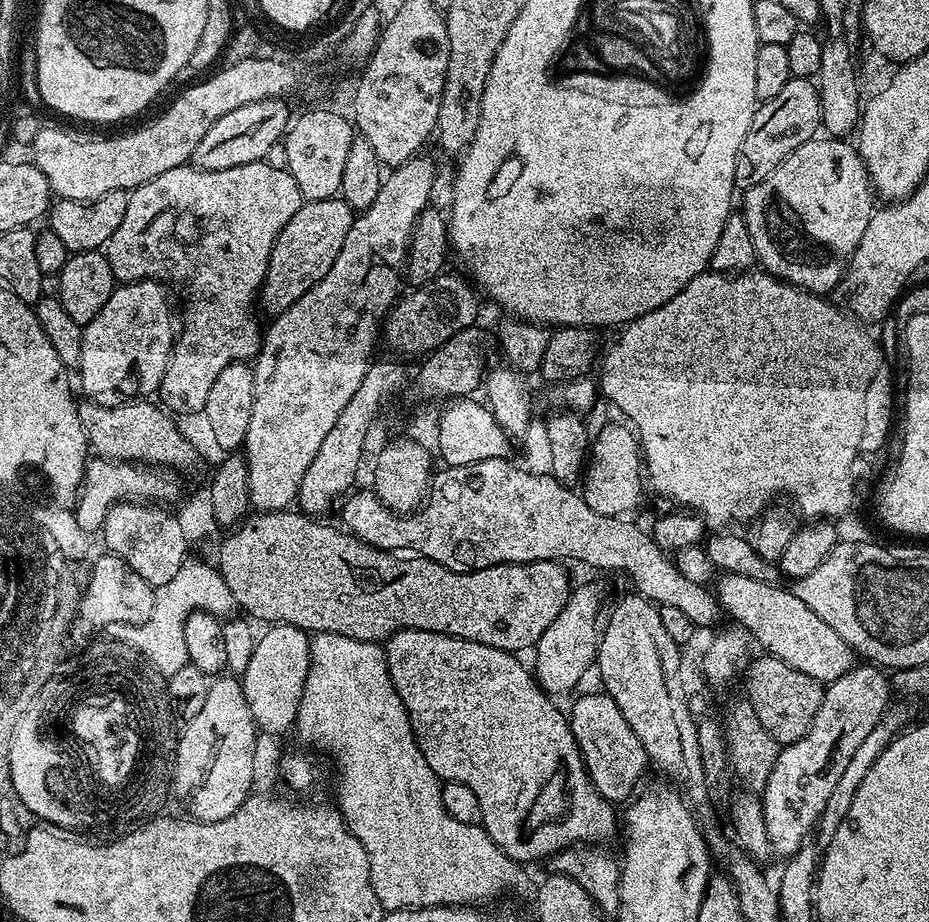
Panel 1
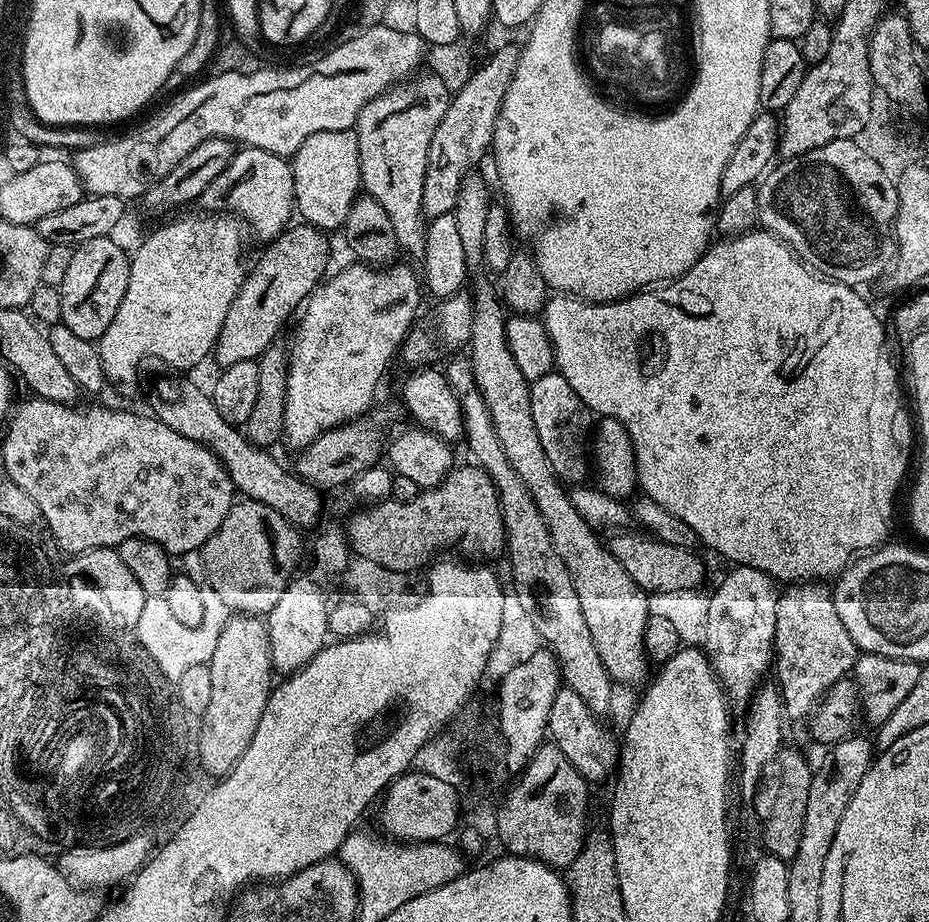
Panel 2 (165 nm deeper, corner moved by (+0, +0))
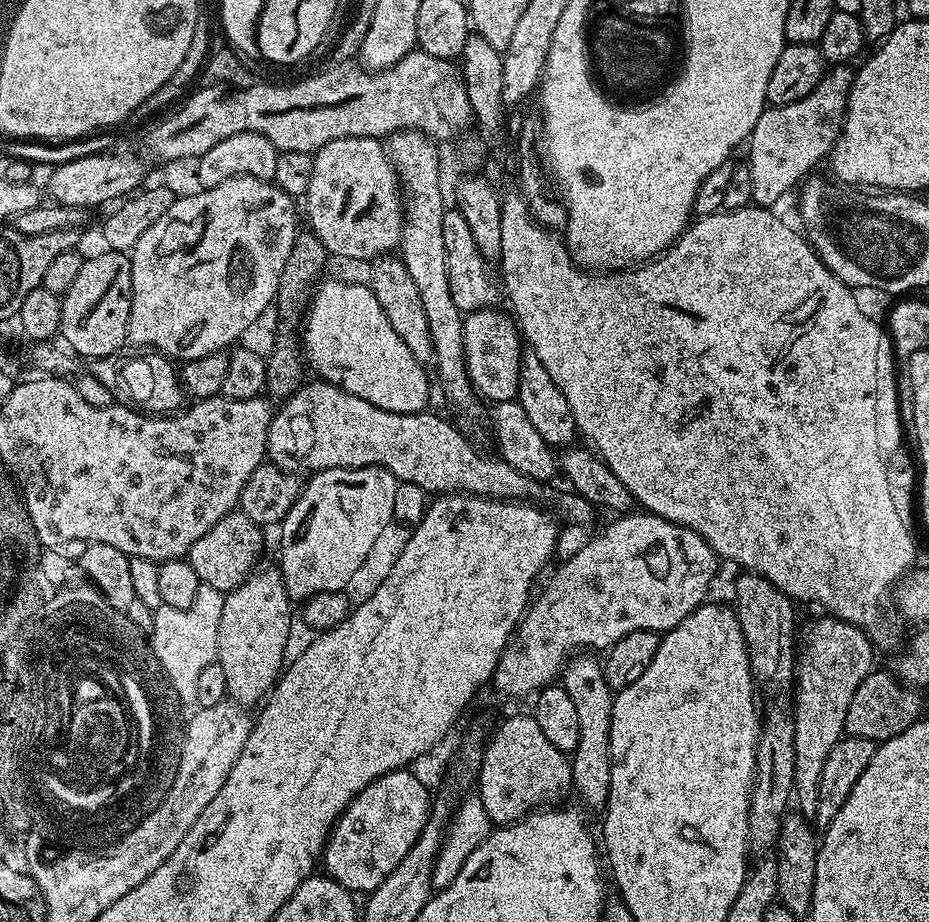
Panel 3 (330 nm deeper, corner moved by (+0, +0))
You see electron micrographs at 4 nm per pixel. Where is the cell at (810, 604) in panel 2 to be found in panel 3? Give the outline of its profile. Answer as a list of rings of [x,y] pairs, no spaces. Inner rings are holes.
[[[820,614],[820,617],[804,632],[804,649],[798,652],[798,663],[795,665],[794,691],[796,690],[796,712],[791,717],[793,724],[794,746],[794,804],[797,804],[799,815],[812,822],[818,810],[818,786],[822,782],[822,766],[826,766],[826,758],[830,758],[830,750],[845,735],[844,723],[850,710],[850,698],[854,698],[854,690],[862,686],[866,677],[874,671],[872,664],[873,641],[864,629],[850,622],[840,620],[837,616]]]

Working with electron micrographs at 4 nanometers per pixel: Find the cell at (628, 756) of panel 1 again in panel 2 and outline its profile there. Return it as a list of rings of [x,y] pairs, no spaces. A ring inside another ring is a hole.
[[[561,686],[558,694],[554,694],[547,735],[551,743],[555,744],[558,750],[562,750],[562,754],[566,754],[570,766],[574,766],[574,770],[578,770],[578,774],[582,774],[582,778],[589,782],[604,780],[608,775],[609,779],[617,771],[620,759],[617,737],[615,740],[600,724],[603,724],[601,717],[594,715],[586,706],[586,702],[582,702],[582,698],[574,694],[574,690]]]

